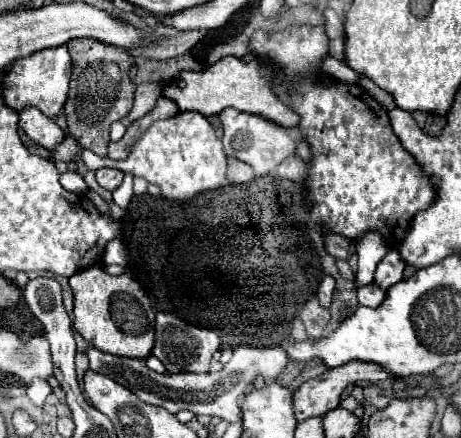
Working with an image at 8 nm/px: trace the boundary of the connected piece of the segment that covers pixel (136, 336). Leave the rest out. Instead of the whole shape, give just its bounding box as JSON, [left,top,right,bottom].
[69,266,155,358]

